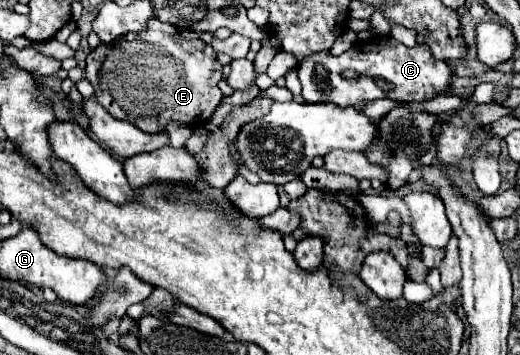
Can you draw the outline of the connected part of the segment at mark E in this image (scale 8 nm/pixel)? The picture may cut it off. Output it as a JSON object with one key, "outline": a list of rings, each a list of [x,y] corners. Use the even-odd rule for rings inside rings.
{"outline":[[[140,32],[140,34],[128,34],[122,36],[118,42],[100,44],[94,48],[86,58],[86,80],[96,90],[96,100],[108,110],[108,114],[114,114],[114,118],[130,120],[134,126],[142,128],[144,132],[160,132],[170,122],[182,122],[188,126],[196,126],[206,122],[216,106],[222,100],[222,92],[216,86],[222,80],[222,64],[216,62],[214,50],[210,44],[204,44],[202,40],[176,40],[170,34],[164,32]]]}

